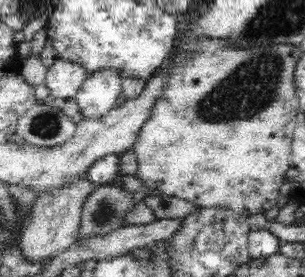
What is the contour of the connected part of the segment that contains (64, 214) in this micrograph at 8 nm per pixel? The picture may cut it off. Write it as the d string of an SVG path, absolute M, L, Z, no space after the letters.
M85 174L80 181L72 183L70 187L64 187L60 191L54 191L52 195L39 195L35 201L32 215L28 217L30 223L24 225L18 242L20 243L21 254L26 260L42 261L52 259L56 254L66 251L78 237L80 228L81 212L84 197L92 193L94 187L87 181Z

